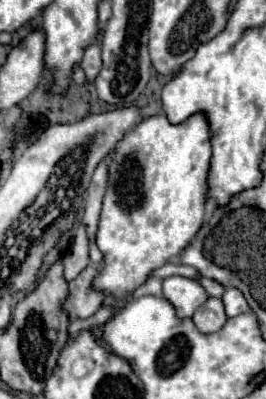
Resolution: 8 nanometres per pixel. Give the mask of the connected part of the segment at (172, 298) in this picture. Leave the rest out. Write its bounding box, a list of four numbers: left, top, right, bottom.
[162,277,208,319]

